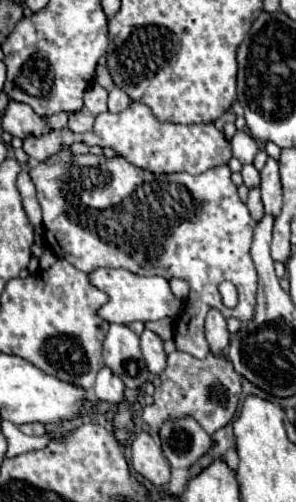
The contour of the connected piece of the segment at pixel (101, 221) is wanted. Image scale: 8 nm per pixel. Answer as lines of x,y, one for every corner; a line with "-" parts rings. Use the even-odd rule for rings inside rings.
68,145
44,161
46,169
32,169
32,183
36,185
36,199
42,207
42,225
46,247
72,263
84,273
92,273
98,267
122,267
138,275
160,275
166,279
180,277
190,283
190,297
186,299
182,315
182,331
176,333
178,351
190,353
204,359
210,347
204,339
204,317
210,307
216,307
224,317
236,317
242,323
254,317
256,307
256,267
250,257
250,243
256,221
250,217
246,205
240,201
236,185
230,179
228,165
208,169
200,175
190,173
170,173
156,175
140,167
130,165
122,157
106,159
104,155
72,155
-
222,281
232,281
238,291
238,305
226,307
222,303
218,285

